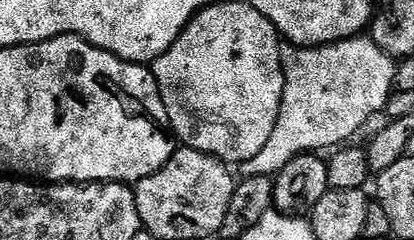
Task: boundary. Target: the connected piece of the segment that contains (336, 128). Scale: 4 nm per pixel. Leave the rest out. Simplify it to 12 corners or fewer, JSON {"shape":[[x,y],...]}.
{"shape":[[371,36],[300,47],[274,135],[241,178],[331,150],[394,92]]}

